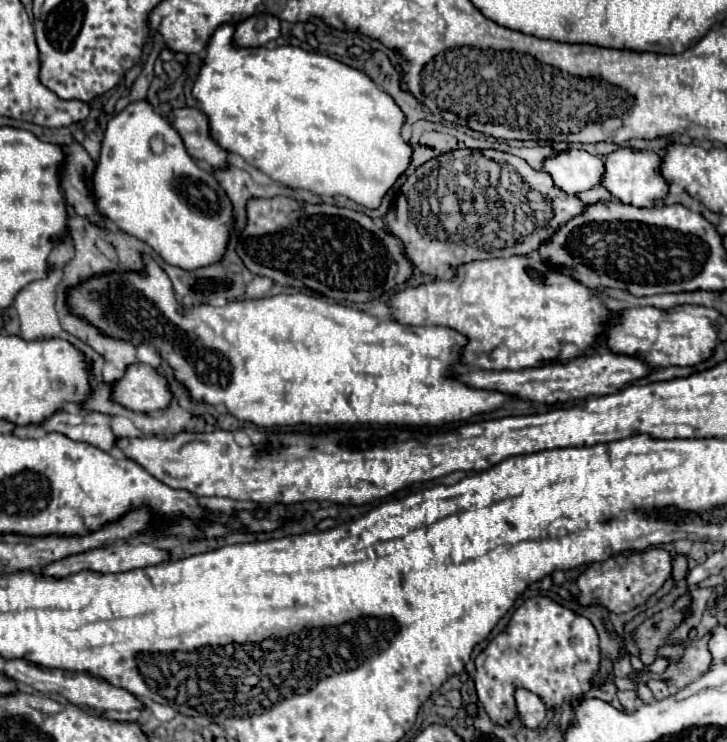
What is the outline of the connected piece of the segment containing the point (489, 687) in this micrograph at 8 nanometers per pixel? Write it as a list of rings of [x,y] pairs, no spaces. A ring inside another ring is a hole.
[[[530,598],[526,600],[512,616],[508,628],[498,634],[486,650],[480,652],[476,658],[476,692],[480,704],[486,708],[488,716],[496,720],[496,724],[508,724],[510,718],[516,716],[516,702],[514,702],[514,688],[522,686],[532,692],[536,692],[548,708],[556,708],[562,704],[568,704],[572,696],[584,696],[590,690],[592,678],[598,672],[600,664],[600,648],[598,648],[598,634],[592,626],[592,622],[584,616],[578,616],[570,612],[568,608],[562,608],[560,604],[552,602],[550,598]]]

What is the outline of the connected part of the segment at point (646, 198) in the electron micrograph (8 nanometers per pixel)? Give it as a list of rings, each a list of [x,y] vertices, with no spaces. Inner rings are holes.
[[[618,148],[606,156],[606,174],[602,184],[610,190],[612,196],[616,196],[624,204],[632,204],[638,208],[656,208],[666,200],[670,186],[664,180],[660,166],[662,166],[662,156],[658,156],[652,150],[642,152],[642,150]]]

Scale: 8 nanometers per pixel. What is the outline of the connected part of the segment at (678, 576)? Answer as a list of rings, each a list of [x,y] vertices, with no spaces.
[[[686,554],[674,556],[674,560],[672,560],[672,578],[674,580],[684,580],[686,572],[688,572],[688,556]]]

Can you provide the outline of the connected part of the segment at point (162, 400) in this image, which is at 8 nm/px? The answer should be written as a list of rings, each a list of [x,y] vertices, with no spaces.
[[[132,364],[116,382],[112,398],[132,412],[160,412],[172,402],[168,380],[148,364]]]

